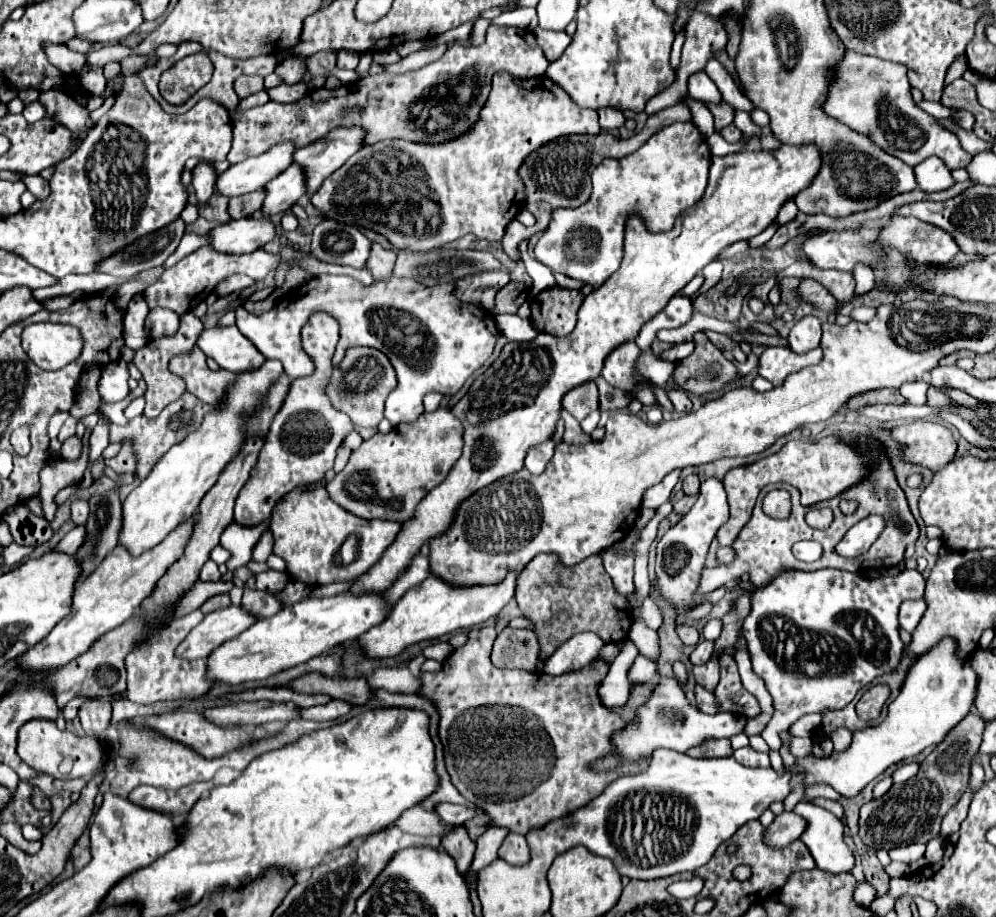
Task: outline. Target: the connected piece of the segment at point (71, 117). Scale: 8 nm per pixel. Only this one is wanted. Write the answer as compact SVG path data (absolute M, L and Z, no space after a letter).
M48 90L42 92L38 98L46 108L46 118L54 120L56 124L62 124L74 134L86 136L90 128L94 128L94 120L90 118L90 112L82 108L78 102L74 102L66 92L62 90Z

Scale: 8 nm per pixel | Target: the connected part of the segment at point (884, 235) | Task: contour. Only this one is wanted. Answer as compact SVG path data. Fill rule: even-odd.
M892 214L886 226L880 228L878 240L886 248L898 248L898 252L914 256L920 264L948 264L958 254L958 246L948 232L914 216Z

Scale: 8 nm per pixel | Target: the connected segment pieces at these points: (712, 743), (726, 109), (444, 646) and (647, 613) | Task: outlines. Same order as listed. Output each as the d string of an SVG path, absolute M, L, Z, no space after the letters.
M728 738L706 740L704 744L690 748L688 756L692 756L692 758L728 758L728 756L732 756L732 746L730 746Z
M726 102L714 106L714 104L708 104L708 108L712 110L714 114L714 130L720 132L722 128L726 128L728 124L732 124L732 118L734 118L734 108L728 106Z
M436 642L432 646L426 646L422 652L426 658L432 658L432 660L438 660L438 662L444 662L446 656L450 656L454 648L448 644L448 642Z
M654 598L642 602L639 616L643 618L646 626L652 628L652 630L658 630L660 624L662 624L662 614L660 614L660 608L658 608L658 604L656 604Z

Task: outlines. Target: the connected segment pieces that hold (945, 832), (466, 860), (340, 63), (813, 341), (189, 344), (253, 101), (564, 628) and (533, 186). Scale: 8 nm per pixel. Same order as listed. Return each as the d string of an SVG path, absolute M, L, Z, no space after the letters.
M968 788L968 790L960 796L960 800L956 802L956 806L942 818L941 835L944 838L950 836L950 834L954 834L954 832L960 828L962 820L966 818L966 812L968 812L970 802L972 802L972 788Z
M454 826L450 832L446 832L444 838L442 838L442 848L450 856L454 856L460 874L464 874L470 868L476 844L470 840L470 836L468 836L464 826Z
M337 51L337 67L345 70L355 70L360 59L360 54L354 51Z
M804 316L794 322L788 334L788 344L794 352L808 352L820 344L820 336L822 322L816 316Z
M186 312L182 314L182 322L180 322L180 330L170 336L170 338L160 338L160 340L150 340L144 348L138 350L138 354L134 356L134 366L142 372L142 378L146 382L146 394L144 394L144 400L146 400L146 408L144 408L144 416L148 418L156 418L170 402L178 400L182 396L182 392L186 390L186 382L182 380L182 376L174 374L168 370L168 360L172 360L174 356L182 354L182 352L190 352L190 348L194 348L198 336L202 334L204 326L202 326L202 320L196 318L192 312Z
M256 92L256 94L250 94L250 96L246 96L246 98L242 98L240 102L238 102L238 106L230 112L230 116L232 116L232 120L234 120L234 114L238 114L238 112L242 112L242 110L246 110L246 108L254 108L254 106L260 106L260 104L266 104L270 98L268 98L268 92Z
M540 554L520 572L516 584L518 608L534 622L540 644L540 658L550 658L556 648L578 632L596 632L606 644L622 642L632 624L632 610L620 596L602 566L600 556L590 556L576 566L562 566L554 554Z
M674 104L670 108L664 108L662 112L656 112L654 116L648 116L644 128L640 132L636 132L632 138L622 140L622 138L614 138L608 132L596 134L596 136L588 136L588 134L574 134L574 136L562 136L558 140L552 140L550 144L542 146L538 152L530 154L526 158L526 162L520 168L520 176L526 184L526 210L530 210L536 216L536 224L532 228L526 228L522 224L510 224L506 228L506 234L502 238L502 246L506 250L508 256L518 258L518 242L522 242L524 238L534 236L536 232L544 230L550 224L550 216L554 210L558 208L576 208L580 204L584 204L590 196L590 174L592 170L606 158L624 158L628 154L632 154L634 150L638 150L652 134L656 134L660 128L672 124L672 122L682 122L682 120L692 120L690 110L686 108L686 104Z

